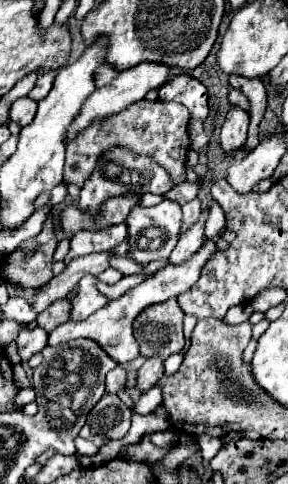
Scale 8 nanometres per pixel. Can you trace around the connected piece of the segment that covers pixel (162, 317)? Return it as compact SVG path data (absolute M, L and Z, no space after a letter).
M176 298L140 312L134 320L134 336L140 344L140 354L146 358L154 356L156 348L174 348L174 352L180 352L184 348L182 320L184 312Z

